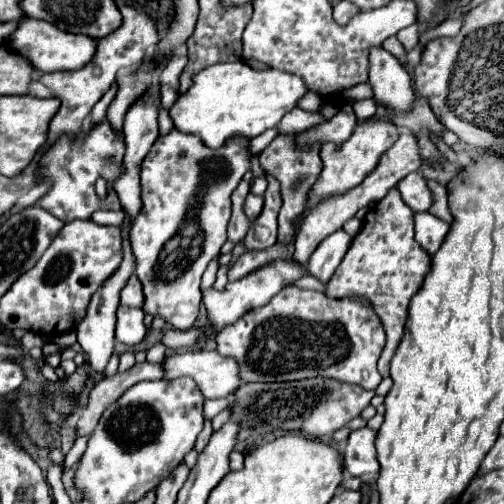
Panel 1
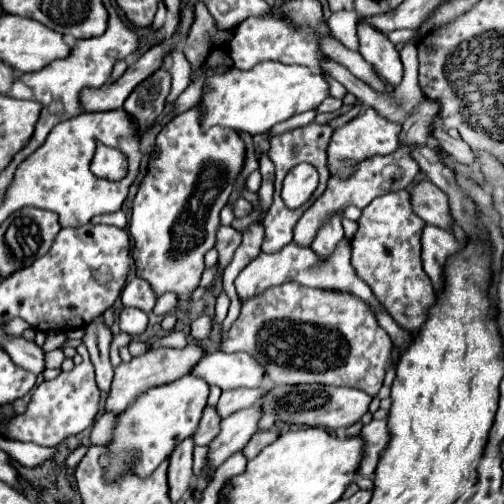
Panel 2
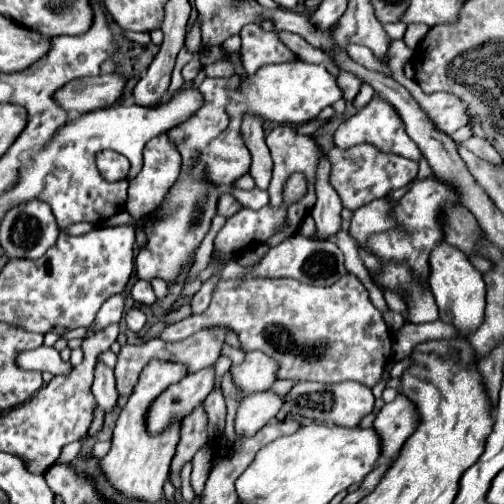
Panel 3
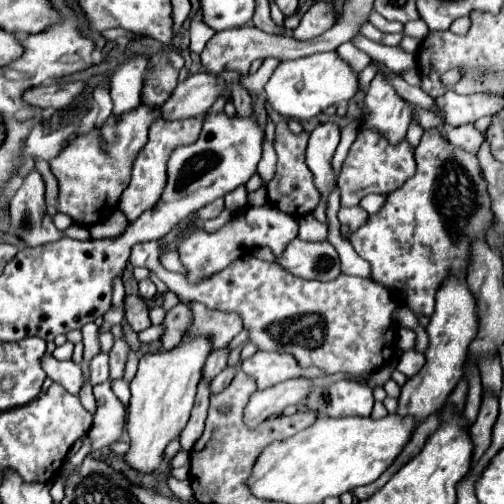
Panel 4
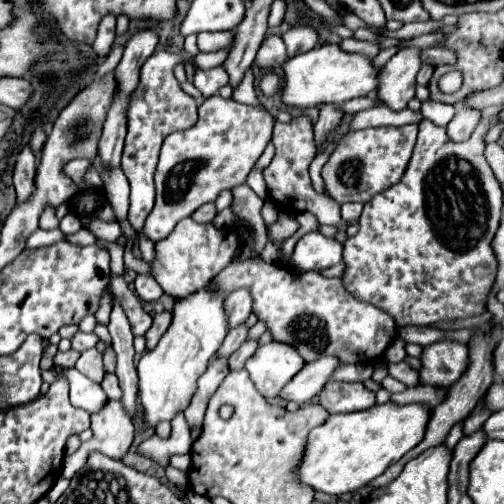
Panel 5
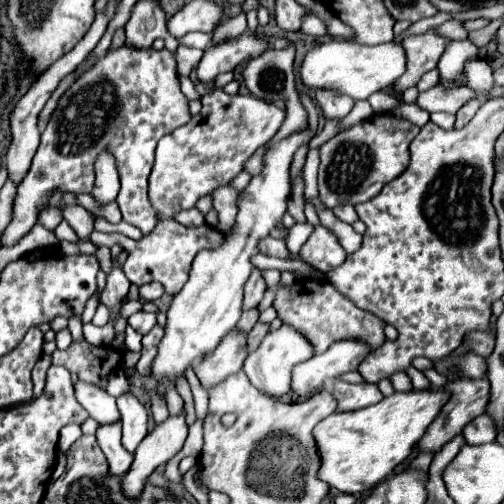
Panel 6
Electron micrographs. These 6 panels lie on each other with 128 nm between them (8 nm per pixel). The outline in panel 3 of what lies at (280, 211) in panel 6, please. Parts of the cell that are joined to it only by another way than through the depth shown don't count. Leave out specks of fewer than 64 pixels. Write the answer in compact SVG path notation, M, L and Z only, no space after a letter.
M152 360L140 372L136 388L134 388L132 396L128 398L126 406L120 412L120 418L118 418L116 428L114 428L112 448L100 460L100 468L108 476L112 486L118 488L122 494L126 494L130 498L156 502L156 500L160 500L164 496L162 486L164 486L164 480L168 476L170 460L174 456L176 444L180 440L180 424L182 422L172 420L170 426L164 432L152 434L152 432L148 432L148 426L146 426L146 414L148 414L148 408L150 408L152 400L156 400L156 396L160 396L160 392L164 392L168 386L178 384L186 374L188 374L188 370L186 370L184 364Z

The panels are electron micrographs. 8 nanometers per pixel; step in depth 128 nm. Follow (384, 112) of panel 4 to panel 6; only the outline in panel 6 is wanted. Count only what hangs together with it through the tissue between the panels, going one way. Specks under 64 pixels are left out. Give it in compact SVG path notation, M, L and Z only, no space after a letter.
M434 28L428 30L426 34L412 34L408 38L404 38L402 46L406 50L406 72L400 76L400 80L396 80L394 90L396 92L404 92L406 88L418 84L418 80L436 68L442 52L446 50L446 46L450 44L450 38L440 36Z

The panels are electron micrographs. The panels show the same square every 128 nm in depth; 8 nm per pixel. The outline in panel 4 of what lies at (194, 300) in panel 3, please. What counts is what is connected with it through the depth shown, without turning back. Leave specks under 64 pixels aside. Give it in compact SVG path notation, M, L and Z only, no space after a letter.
M176 304L172 310L168 310L162 322L164 334L160 336L160 344L164 348L174 348L180 342L182 332L190 320L192 320L192 312L184 304Z

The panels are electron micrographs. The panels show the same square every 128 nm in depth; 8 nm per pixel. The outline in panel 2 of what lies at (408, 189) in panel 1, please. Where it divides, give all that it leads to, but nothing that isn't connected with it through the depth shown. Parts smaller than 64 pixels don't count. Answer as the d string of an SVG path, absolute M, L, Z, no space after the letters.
M420 180L412 186L412 208L414 212L432 226L444 228L448 232L452 232L452 212L450 212L450 204L448 204L448 196L436 188L430 180Z

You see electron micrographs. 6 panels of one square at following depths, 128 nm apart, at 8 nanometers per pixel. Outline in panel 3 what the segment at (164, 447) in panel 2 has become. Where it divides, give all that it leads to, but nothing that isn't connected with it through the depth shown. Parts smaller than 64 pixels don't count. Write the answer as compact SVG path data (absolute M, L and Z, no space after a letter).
M202 368L200 372L188 374L178 384L170 386L166 392L162 392L148 412L148 430L150 432L162 432L172 416L186 416L190 414L198 404L204 402L204 398L214 388L214 368Z

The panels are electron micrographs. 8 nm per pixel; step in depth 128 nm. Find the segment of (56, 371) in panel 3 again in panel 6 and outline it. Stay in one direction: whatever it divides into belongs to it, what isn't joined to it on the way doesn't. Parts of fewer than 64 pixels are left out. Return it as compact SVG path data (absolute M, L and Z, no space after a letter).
M78 382L74 386L76 400L86 408L90 418L100 424L114 424L120 420L120 412L116 406L116 398L112 398L106 390L94 388L86 382Z

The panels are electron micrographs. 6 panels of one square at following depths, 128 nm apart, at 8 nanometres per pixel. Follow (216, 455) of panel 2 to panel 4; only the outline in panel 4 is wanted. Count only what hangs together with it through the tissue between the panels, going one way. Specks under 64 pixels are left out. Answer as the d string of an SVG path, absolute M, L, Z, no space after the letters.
M292 378L286 382L280 382L272 388L266 388L262 392L254 392L246 412L244 422L254 428L268 416L282 414L282 410L290 404L302 404L308 398L308 392L314 388L310 378Z

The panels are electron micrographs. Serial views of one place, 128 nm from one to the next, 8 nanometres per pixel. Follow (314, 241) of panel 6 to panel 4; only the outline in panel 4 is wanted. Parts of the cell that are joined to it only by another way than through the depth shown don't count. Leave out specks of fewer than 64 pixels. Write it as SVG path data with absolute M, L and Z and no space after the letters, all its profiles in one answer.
M292 240L284 254L276 258L280 266L300 278L308 280L334 280L340 274L340 260L336 248L328 242L304 242Z

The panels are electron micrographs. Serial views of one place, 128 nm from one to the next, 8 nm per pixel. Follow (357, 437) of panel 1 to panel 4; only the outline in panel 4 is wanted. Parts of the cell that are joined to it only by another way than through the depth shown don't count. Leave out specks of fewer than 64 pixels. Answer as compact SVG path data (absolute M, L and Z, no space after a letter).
M452 276L446 280L436 294L436 310L430 318L430 324L426 328L428 332L428 348L424 350L426 364L422 370L412 376L398 396L398 414L400 416L414 416L418 422L422 422L426 416L438 412L438 408L444 406L446 398L458 384L458 380L464 374L464 364L468 358L468 344L478 332L478 316L476 316L476 302L474 296L468 292L466 280Z

